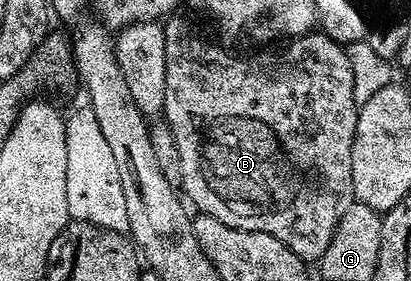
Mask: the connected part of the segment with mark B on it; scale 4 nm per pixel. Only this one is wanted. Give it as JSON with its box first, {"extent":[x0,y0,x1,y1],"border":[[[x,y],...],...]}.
{"extent":[164,16,360,264],"border":[[[170,16],[164,22],[164,40],[166,41],[166,91],[164,92],[164,121],[172,128],[172,136],[176,136],[176,152],[180,152],[180,190],[188,199],[195,211],[216,216],[224,224],[232,228],[240,228],[248,232],[268,232],[268,236],[276,236],[280,244],[288,244],[296,256],[300,256],[307,264],[317,263],[328,248],[334,235],[340,216],[354,201],[352,192],[352,140],[356,132],[356,120],[360,103],[352,92],[352,64],[348,64],[346,46],[334,41],[324,32],[302,34],[296,39],[287,41],[283,50],[274,50],[271,54],[254,54],[251,58],[237,58],[226,50],[221,50],[214,42],[201,38],[194,31],[194,26],[186,18]]]}

